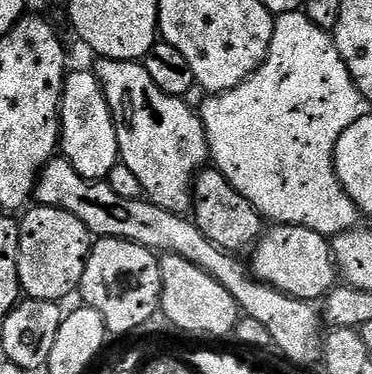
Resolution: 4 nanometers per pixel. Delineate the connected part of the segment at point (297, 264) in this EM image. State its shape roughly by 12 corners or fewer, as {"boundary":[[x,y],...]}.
{"boundary":[[278,224],[252,249],[253,275],[297,300],[339,280],[330,241]]}

